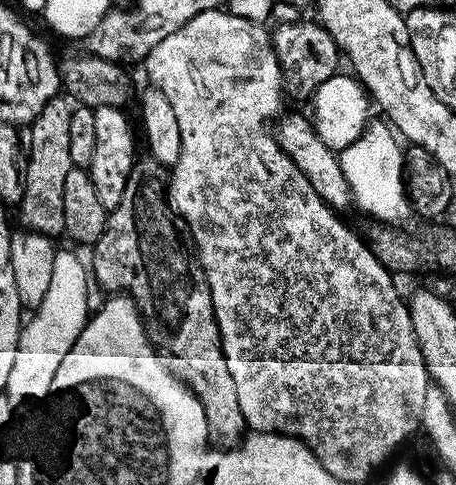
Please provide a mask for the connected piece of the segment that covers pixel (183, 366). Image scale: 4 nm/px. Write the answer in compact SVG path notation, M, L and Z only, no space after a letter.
M151 157L142 158L142 162L141 159L134 161L127 176L127 184L123 188L123 197L113 210L108 211L103 236L99 236L99 240L92 247L91 274L92 277L93 274L97 277L97 282L103 289L128 295L137 313L141 315L145 337L157 357L181 381L181 385L188 388L199 400L210 431L216 437L218 434L225 438L226 447L233 448L242 441L247 427L243 412L239 412L239 396L235 392L235 380L231 380L231 371L227 369L227 356L223 356L221 333L215 320L209 285L194 251L187 245L186 235L169 201L166 167Z

